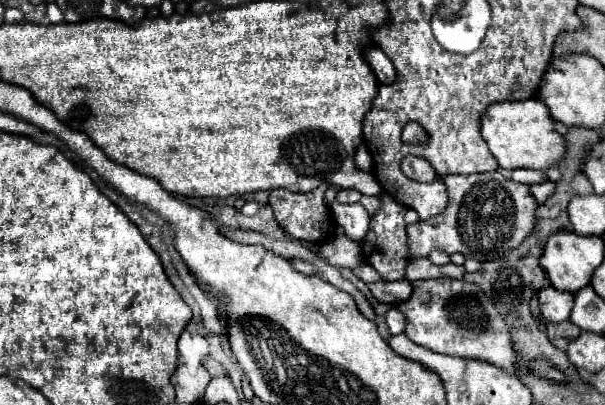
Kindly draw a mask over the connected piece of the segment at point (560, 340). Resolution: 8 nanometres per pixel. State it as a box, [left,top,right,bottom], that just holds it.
[547,320,581,350]

